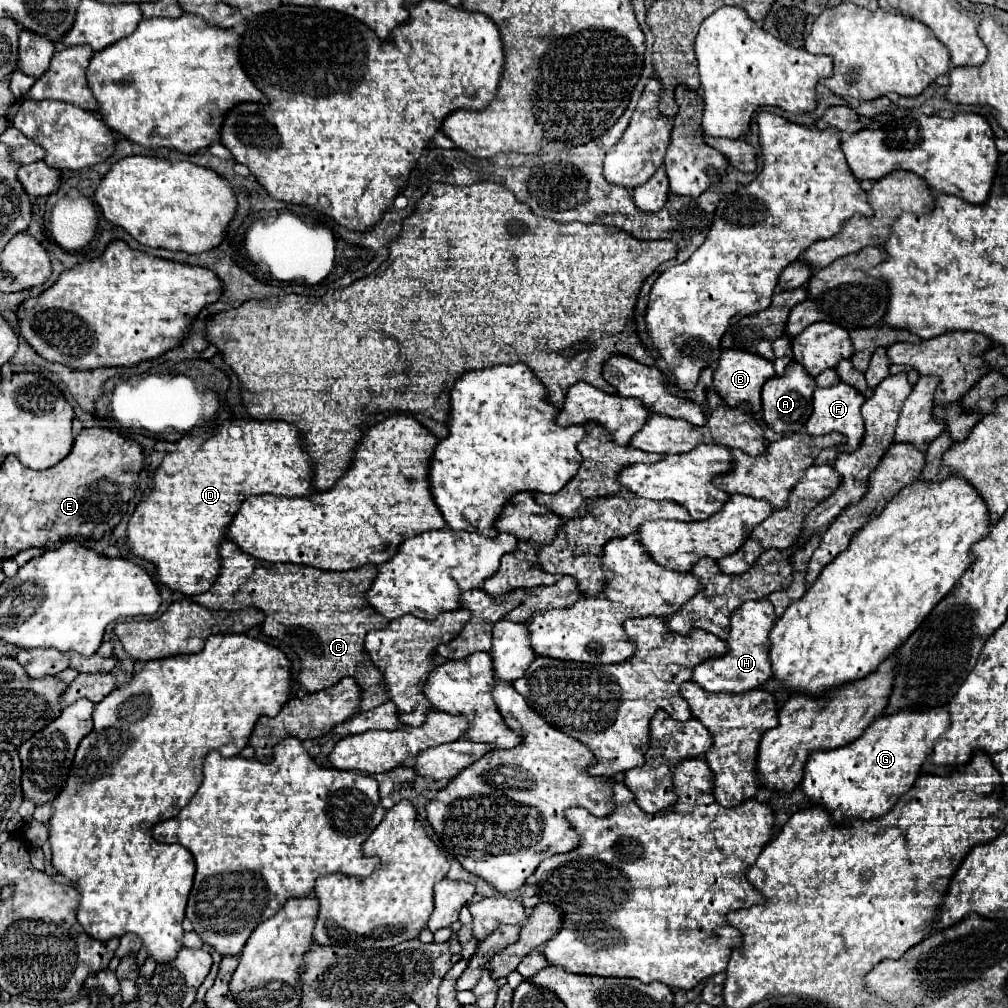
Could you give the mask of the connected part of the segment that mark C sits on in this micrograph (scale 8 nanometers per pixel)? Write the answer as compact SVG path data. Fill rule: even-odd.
M230 540L222 542L220 558L222 558L222 568L220 568L220 576L218 576L216 584L208 592L194 596L192 598L194 602L208 606L210 610L242 610L248 606L260 608L266 614L266 620L262 626L264 634L288 644L300 656L302 670L300 670L298 680L308 692L326 690L326 688L334 686L336 682L340 682L342 678L352 676L356 682L360 682L360 688L362 688L362 702L360 702L362 712L388 702L384 676L374 666L374 662L370 660L370 656L364 650L366 634L370 630L382 630L390 624L390 620L382 618L364 598L364 594L368 592L368 586L372 586L372 582L378 574L378 566L366 564L362 568L348 570L348 572L326 572L326 570L300 566L300 564L272 564L272 562L252 558L250 554L242 552Z

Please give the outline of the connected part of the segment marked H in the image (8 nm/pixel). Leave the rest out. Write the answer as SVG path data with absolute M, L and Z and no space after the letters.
M770 600L744 602L742 608L738 608L736 614L732 614L732 630L728 638L730 650L722 658L712 658L696 666L692 680L708 692L730 692L730 694L742 694L762 686L766 680L772 678L768 662L768 650L770 650L768 634L774 624L776 624L776 612Z

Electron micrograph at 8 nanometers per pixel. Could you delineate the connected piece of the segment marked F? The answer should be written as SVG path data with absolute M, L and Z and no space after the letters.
M840 382L832 388L818 388L814 392L814 412L806 424L806 430L808 432L834 432L838 430L840 434L844 434L848 438L848 442L844 446L836 446L836 448L828 448L824 450L820 456L818 456L818 464L832 464L836 454L840 454L842 450L848 450L848 452L854 452L860 442L862 442L862 436L864 436L864 420L862 420L862 414L860 414L860 406L864 404L864 396L854 390L852 386Z

